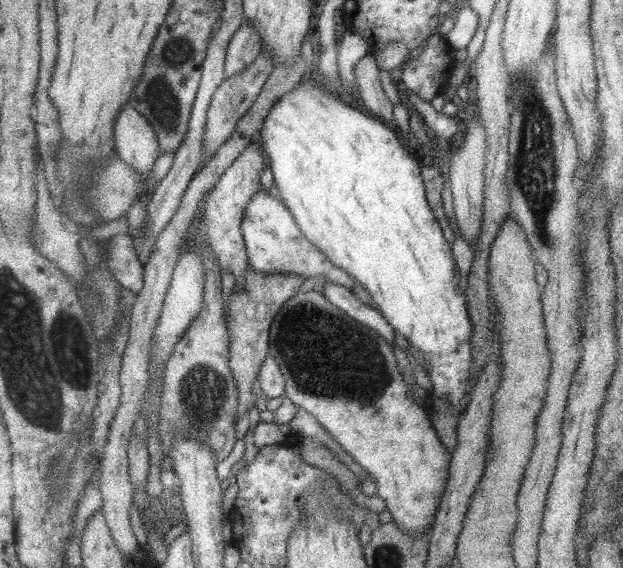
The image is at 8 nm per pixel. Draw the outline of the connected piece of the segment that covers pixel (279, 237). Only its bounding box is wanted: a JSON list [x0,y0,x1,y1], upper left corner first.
[241,188,355,289]

